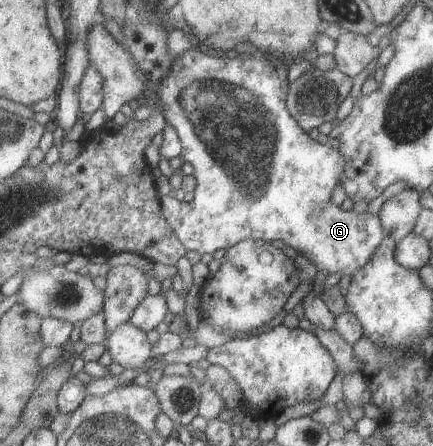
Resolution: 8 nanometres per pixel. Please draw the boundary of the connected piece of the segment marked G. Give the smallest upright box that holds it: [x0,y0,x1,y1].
[88,24,385,280]

